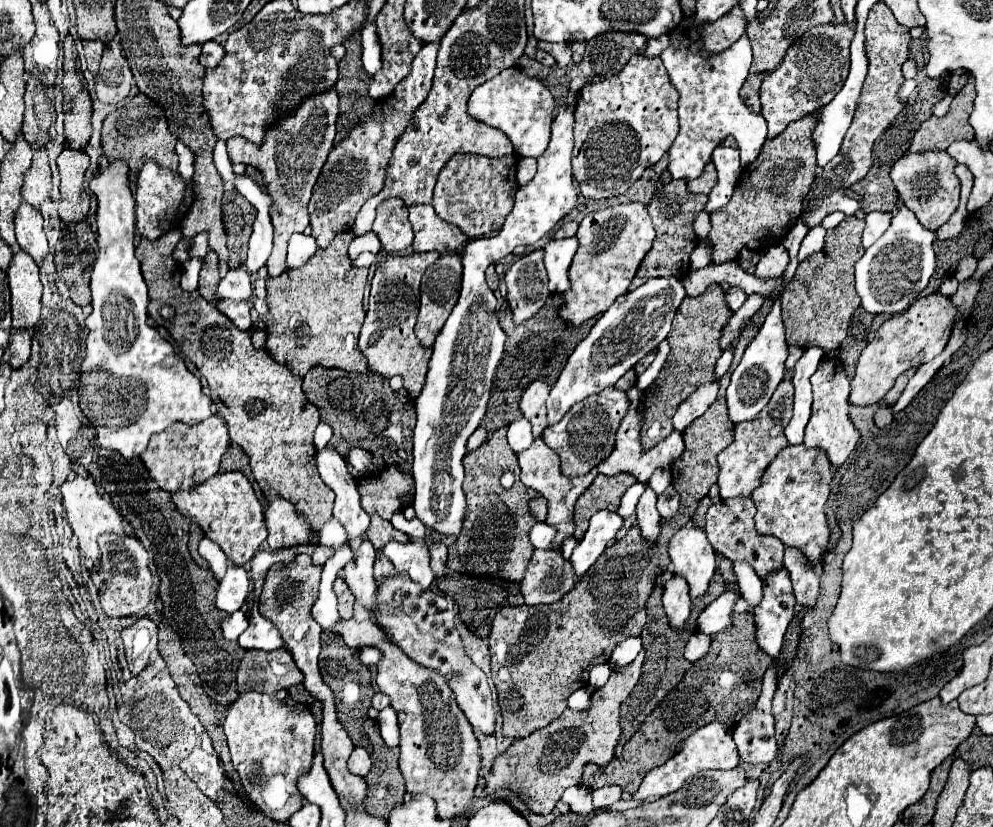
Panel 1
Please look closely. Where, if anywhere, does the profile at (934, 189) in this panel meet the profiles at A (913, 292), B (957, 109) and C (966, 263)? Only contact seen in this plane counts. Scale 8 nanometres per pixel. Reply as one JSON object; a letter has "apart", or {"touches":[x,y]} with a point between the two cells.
{"A":{"touches":[917,218]},"B":{"touches":[927,151]},"C":"apart"}

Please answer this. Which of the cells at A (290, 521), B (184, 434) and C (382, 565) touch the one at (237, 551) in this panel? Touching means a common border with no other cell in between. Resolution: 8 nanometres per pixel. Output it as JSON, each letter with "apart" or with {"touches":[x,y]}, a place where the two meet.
{"A":{"touches":[265,525]},"B":{"touches":[195,484]},"C":"apart"}

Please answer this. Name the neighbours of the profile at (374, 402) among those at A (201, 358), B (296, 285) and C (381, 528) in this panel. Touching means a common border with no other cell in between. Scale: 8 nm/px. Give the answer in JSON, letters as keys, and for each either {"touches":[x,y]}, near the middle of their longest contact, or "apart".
{"A":{"touches":[310,400]},"B":{"touches":[336,367]},"C":"apart"}

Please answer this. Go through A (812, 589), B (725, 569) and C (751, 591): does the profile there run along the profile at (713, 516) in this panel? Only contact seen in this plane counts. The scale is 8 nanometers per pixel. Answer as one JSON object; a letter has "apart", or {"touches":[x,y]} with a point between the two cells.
{"A":{"touches":[783,555]},"B":{"touches":[728,558]},"C":{"touches":[751,567]}}

